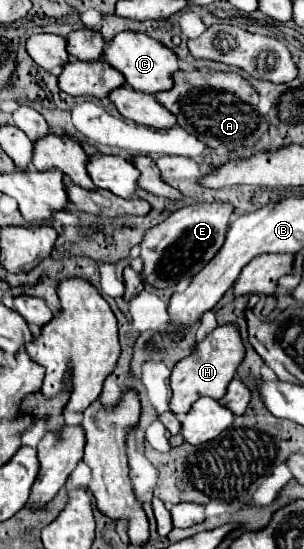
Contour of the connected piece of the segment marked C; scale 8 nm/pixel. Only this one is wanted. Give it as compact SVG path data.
M132 31L118 33L108 43L104 57L114 69L122 71L128 85L132 85L136 91L142 91L142 93L148 93L148 95L156 95L160 91L172 89L172 85L174 85L172 75L180 69L178 55L172 49L168 49L160 41L156 41L156 39L152 39L144 33L132 33Z

